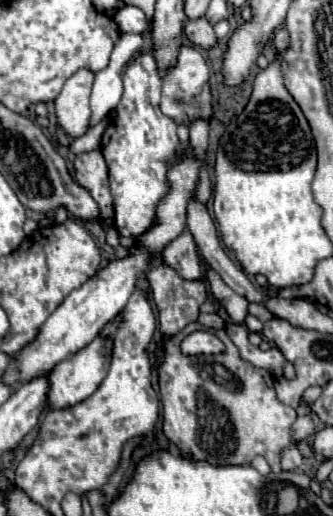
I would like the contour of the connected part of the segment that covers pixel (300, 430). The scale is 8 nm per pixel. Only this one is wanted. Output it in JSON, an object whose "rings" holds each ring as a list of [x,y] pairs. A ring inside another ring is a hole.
{"rings":[[[308,414],[308,416],[298,416],[296,418],[296,422],[292,424],[292,434],[294,434],[294,438],[300,442],[300,440],[304,440],[304,438],[308,438],[308,436],[312,436],[316,430],[314,430],[314,422],[312,422],[312,416]]]}

